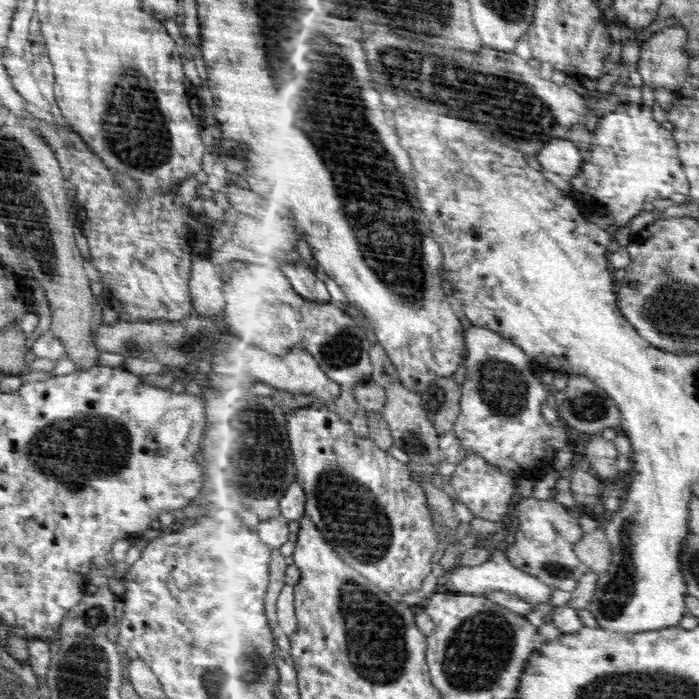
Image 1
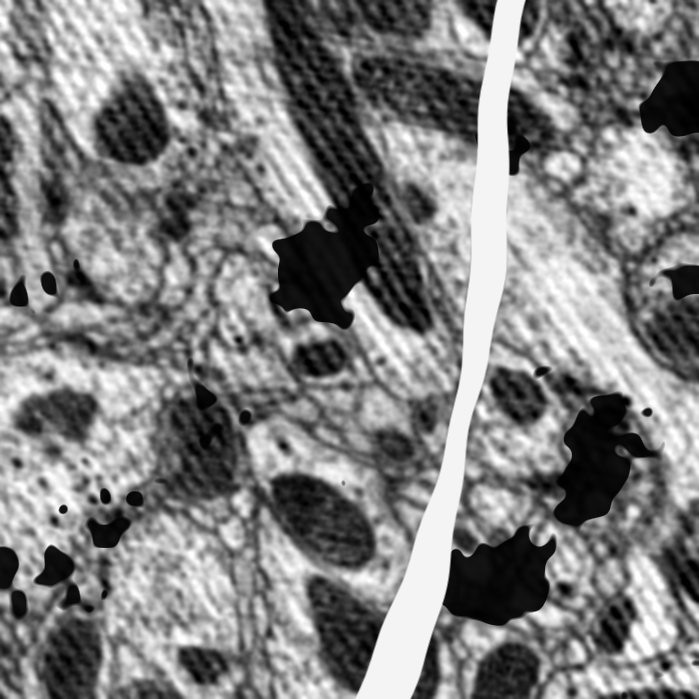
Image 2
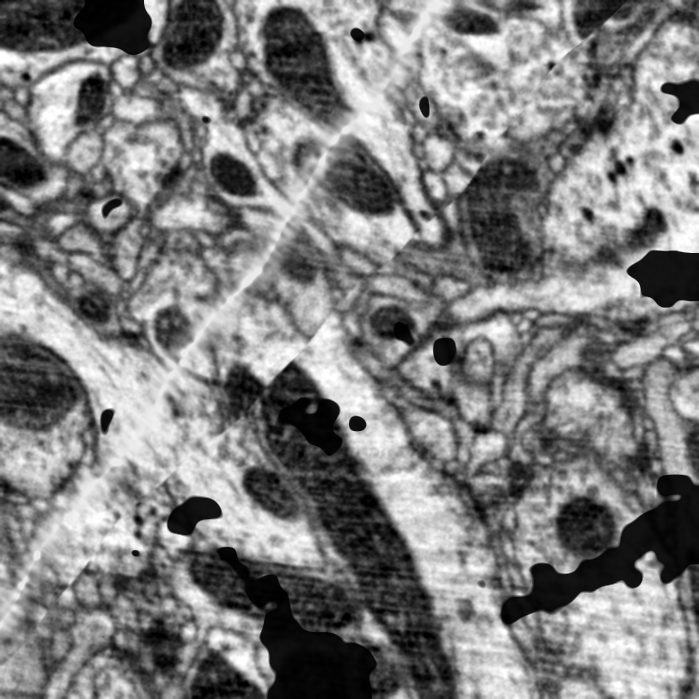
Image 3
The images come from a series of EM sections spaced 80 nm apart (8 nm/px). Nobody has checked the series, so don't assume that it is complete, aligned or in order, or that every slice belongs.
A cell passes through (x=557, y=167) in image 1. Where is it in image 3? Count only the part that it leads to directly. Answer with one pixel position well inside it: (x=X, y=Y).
(x=173, y=538)

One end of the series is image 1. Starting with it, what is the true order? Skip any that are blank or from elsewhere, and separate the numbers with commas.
1, 2, 3

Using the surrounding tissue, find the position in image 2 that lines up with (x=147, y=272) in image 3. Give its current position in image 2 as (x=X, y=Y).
(x=548, y=451)

